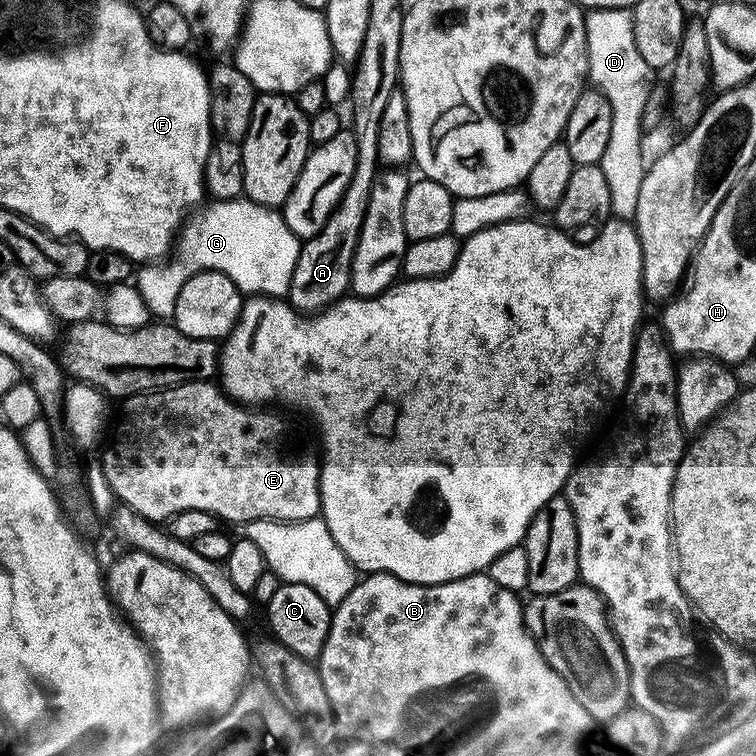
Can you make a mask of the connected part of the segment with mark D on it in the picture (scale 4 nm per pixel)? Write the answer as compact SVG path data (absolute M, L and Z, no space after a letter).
M598 8L589 11L584 18L588 35L588 80L607 97L612 111L610 142L606 142L606 154L599 165L610 186L611 215L625 222L635 221L638 210L638 194L642 190L646 160L640 157L640 126L644 106L648 101L650 69L646 58L638 54L632 29L632 13L627 8Z

